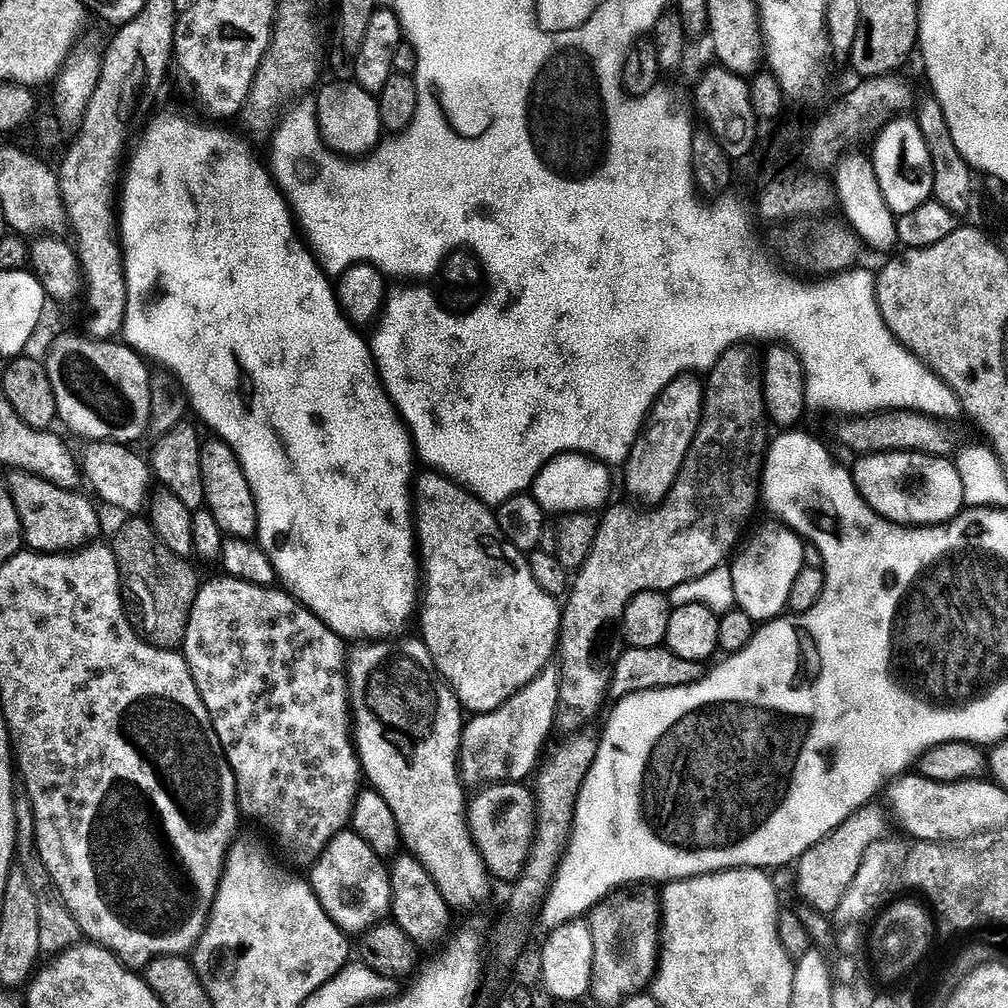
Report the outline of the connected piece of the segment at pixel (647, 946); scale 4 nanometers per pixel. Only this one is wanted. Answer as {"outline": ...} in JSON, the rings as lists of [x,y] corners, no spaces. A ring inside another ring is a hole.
{"outline":[[[632,886],[627,890],[616,890],[600,901],[586,919],[588,929],[594,940],[594,962],[592,963],[591,999],[600,1004],[623,1005],[632,996],[639,996],[651,985],[660,958],[660,942],[662,939],[662,900],[659,895],[648,896],[647,887]]]}

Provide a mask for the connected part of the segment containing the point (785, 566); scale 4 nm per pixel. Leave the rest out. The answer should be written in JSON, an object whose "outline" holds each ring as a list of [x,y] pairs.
{"outline":[[[772,523],[762,525],[752,537],[749,535],[748,545],[746,540],[730,564],[734,578],[736,607],[750,614],[750,618],[757,622],[767,622],[785,615],[787,608],[784,607],[796,588],[796,579],[799,578],[800,571],[805,571],[806,568],[805,541],[785,524]]]}

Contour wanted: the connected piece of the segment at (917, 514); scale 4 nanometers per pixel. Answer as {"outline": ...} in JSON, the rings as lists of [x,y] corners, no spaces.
{"outline":[[[878,452],[861,455],[857,460],[860,461],[857,462],[856,468],[851,469],[851,473],[860,496],[879,516],[893,520],[895,524],[909,526],[946,524],[965,511],[964,483],[951,459],[943,456],[923,456],[920,452]]]}

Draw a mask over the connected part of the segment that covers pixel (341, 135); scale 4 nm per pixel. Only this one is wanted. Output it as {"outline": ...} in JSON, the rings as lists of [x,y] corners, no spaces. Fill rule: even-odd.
{"outline":[[[350,80],[330,82],[317,91],[316,114],[320,137],[332,152],[345,158],[360,158],[368,155],[381,143],[384,127],[381,122],[379,99],[364,88],[361,83]]]}

